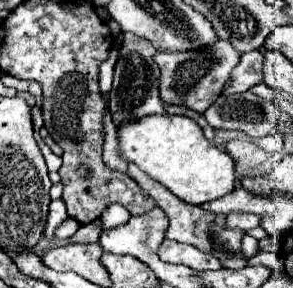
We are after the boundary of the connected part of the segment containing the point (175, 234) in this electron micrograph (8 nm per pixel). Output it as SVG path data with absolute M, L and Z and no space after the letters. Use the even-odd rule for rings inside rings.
M128 163L128 171L126 171L138 185L140 185L140 189L146 193L146 195L150 195L154 201L156 201L156 207L160 207L164 213L166 213L166 217L168 217L168 221L170 221L170 225L168 225L168 229L166 229L166 237L168 239L174 239L174 241L182 241L182 243L190 243L190 245L196 245L198 249L208 249L210 253L216 253L216 257L220 259L220 261L224 261L224 267L228 269L242 269L242 267L246 267L246 259L238 253L238 257L236 257L236 251L240 249L240 239L242 239L242 231L230 231L230 229L226 229L224 227L224 215L214 215L214 213L210 213L210 211L206 211L206 209L202 209L202 207L198 207L198 205L188 205L188 203L184 203L182 199L176 199L168 189L164 189L164 185L160 185L158 181L152 181L142 169L138 169L138 165L134 165L134 163Z

